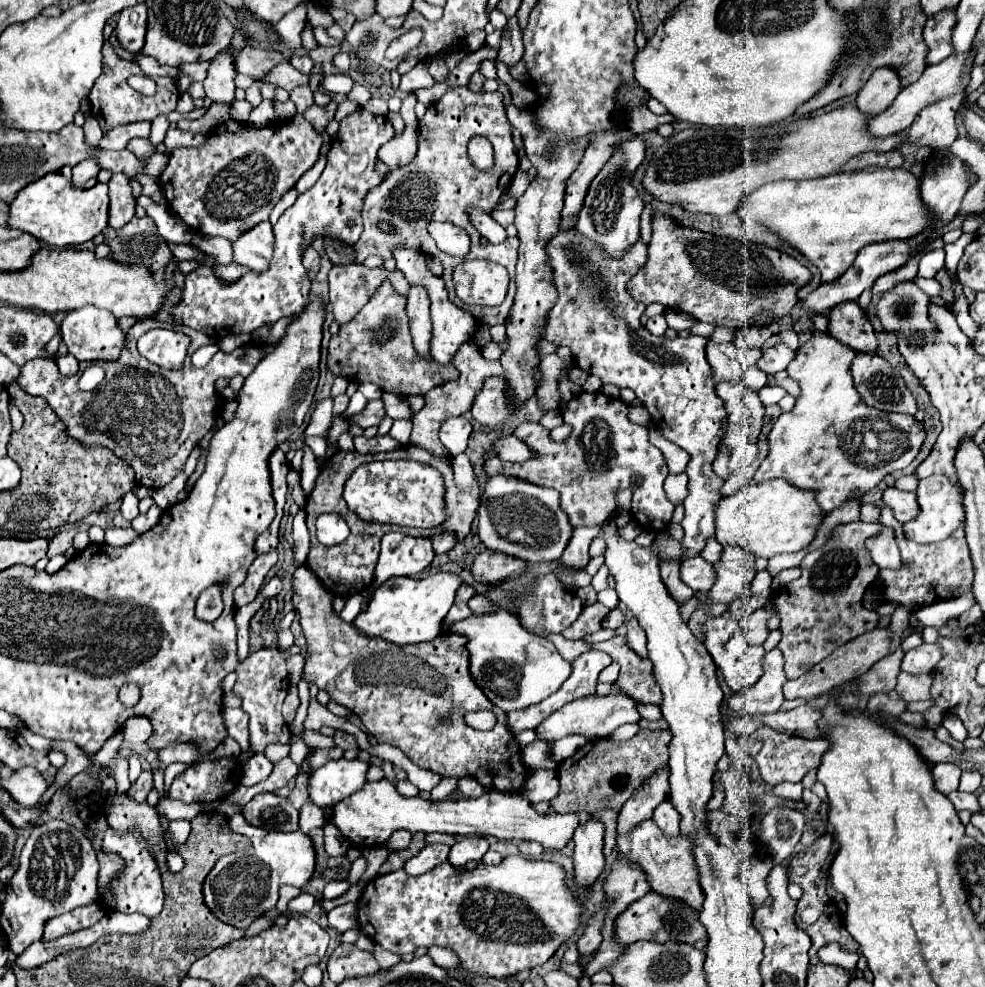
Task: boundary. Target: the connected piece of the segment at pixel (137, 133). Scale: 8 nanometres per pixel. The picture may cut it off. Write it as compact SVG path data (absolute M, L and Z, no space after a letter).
M149 121L117 126L104 133L102 140L99 142L99 146L101 148L109 148L109 150L120 151L126 148L132 138L148 138L150 129L151 123Z

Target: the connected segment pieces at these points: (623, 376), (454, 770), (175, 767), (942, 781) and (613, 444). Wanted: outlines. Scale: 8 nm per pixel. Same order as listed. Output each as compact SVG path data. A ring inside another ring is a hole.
M574 228L558 232L558 236L548 242L546 250L554 268L558 302L548 314L544 340L568 346L576 366L596 374L604 384L634 390L662 434L690 454L686 466L686 516L682 520L684 538L680 542L684 554L680 562L700 556L706 540L714 536L714 506L722 498L718 488L724 480L714 474L712 462L726 432L724 404L714 392L710 364L704 354L706 338L656 338L640 324L646 306L628 296L626 282L646 264L648 250L644 242L638 240L622 260L612 260L596 242L584 238Z
M300 566L292 578L294 586L294 608L300 612L300 624L306 636L308 654L304 674L308 682L314 682L320 690L326 690L330 698L354 712L362 722L368 734L378 742L400 748L414 764L420 768L432 770L440 776L474 776L482 786L498 792L520 792L526 774L524 764L520 762L520 748L514 742L512 732L506 728L506 712L492 708L496 714L496 726L488 732L476 732L464 722L466 712L490 710L490 702L484 692L476 686L468 672L468 650L466 640L460 634L442 634L432 642L396 646L388 644L382 638L366 638L356 632L352 624L346 624L332 612L332 594L320 584L318 576L312 574L306 566ZM450 712L450 722L440 724L442 714Z
M170 764L170 766L166 768L166 772L164 772L164 796L168 796L168 788L170 788L172 780L174 780L178 774L182 774L186 768L188 768L188 766L184 766L184 764Z
M936 764L932 768L936 790L942 792L942 794L948 794L948 792L956 790L960 774L962 774L962 770L960 770L958 764Z
M580 392L570 402L582 402L581 406L568 404L563 414L563 421L572 426L570 438L556 442L540 424L524 422L514 434L534 448L538 458L522 464L500 462L496 456L488 458L484 464L486 476L490 478L494 474L506 474L536 486L558 490L562 508L574 528L604 524L610 520L618 510L616 492L620 488L630 488L634 476L642 476L642 482L632 488L634 496L630 510L638 526L644 530L660 532L668 528L674 512L674 504L666 498L662 488L668 476L668 466L662 452L648 442L648 428L632 424L628 420L628 404L618 398L608 398L602 392Z

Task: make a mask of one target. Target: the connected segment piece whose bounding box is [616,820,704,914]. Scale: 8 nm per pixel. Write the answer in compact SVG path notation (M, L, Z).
M654 820L640 822L632 832L618 834L616 836L616 850L618 856L626 862L636 862L642 872L646 872L646 880L652 888L652 892L660 896L674 896L676 900L684 900L690 908L694 908L698 914L702 910L702 888L698 884L698 870L694 868L694 856L692 856L692 840L686 836L678 836L676 844L666 838Z

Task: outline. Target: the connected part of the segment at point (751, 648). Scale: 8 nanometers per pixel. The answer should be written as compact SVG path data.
M764 570L764 572L758 572L758 588L752 590L748 588L748 596L742 596L740 600L732 602L728 612L720 618L714 618L714 620L708 620L708 624L704 624L702 628L702 634L704 634L704 646L706 650L710 652L716 668L722 672L726 684L734 690L734 692L740 692L748 686L752 686L760 676L762 676L762 658L764 658L764 648L762 646L754 646L754 644L746 644L746 636L742 630L738 630L738 622L742 618L748 616L748 612L754 612L758 608L764 606L764 602L768 600L768 594L772 592L772 576Z

